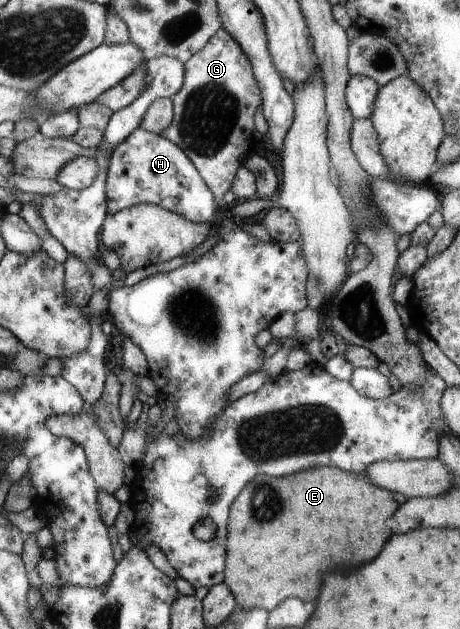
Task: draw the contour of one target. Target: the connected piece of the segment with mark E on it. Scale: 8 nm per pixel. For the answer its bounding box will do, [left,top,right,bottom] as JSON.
[224,466,401,612]

